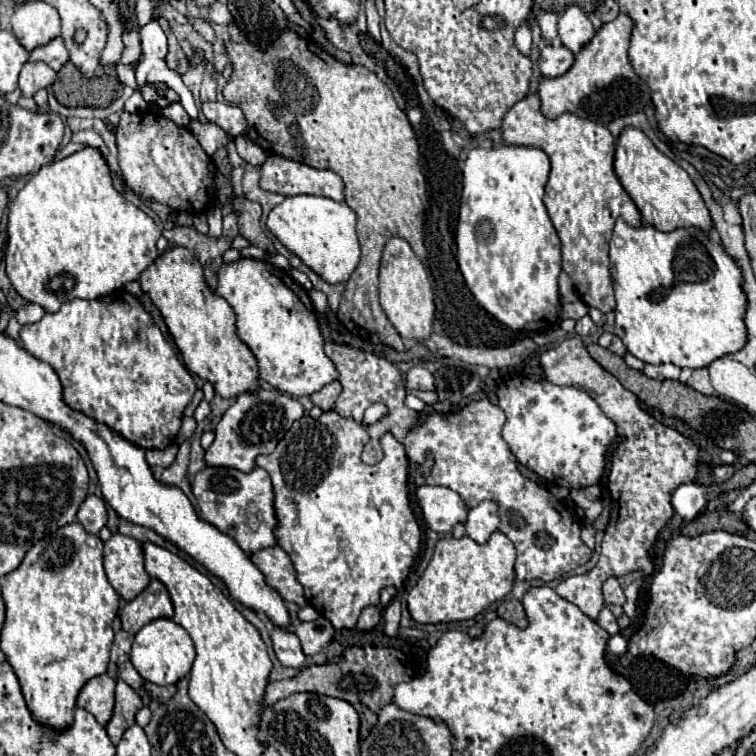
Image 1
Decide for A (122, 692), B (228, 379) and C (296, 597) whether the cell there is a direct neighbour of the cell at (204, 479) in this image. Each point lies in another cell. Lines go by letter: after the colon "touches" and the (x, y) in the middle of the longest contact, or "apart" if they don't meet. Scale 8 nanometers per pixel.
A: apart
B: apart
C: touches (262, 548)

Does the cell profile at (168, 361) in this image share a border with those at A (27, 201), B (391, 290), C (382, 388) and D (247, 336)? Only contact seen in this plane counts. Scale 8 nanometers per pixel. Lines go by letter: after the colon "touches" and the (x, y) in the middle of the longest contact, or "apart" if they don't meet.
A: touches (84, 299)
B: apart
C: apart
D: apart

